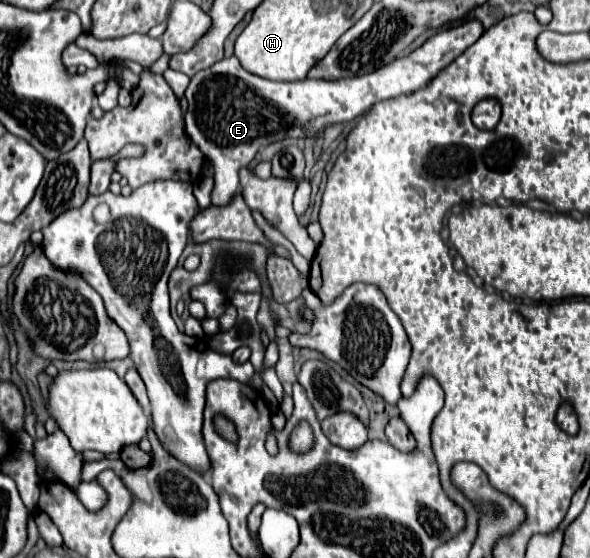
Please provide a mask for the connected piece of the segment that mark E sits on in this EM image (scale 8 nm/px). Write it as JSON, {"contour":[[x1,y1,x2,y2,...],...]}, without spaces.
{"contour":[[478,19,464,21,446,29,444,33,428,37,406,57,398,57,368,75,340,81,270,81,244,71,236,57,222,59,212,67,196,73,184,93,188,101,184,131,214,165,212,205,224,207,234,199,240,167,246,167,268,143,286,137,304,139,322,135,326,125,352,121,378,101,392,99,402,93,414,93,416,89,428,85,444,67,448,67,462,51,466,51,466,47,472,45,482,35,482,31,484,29]]}

